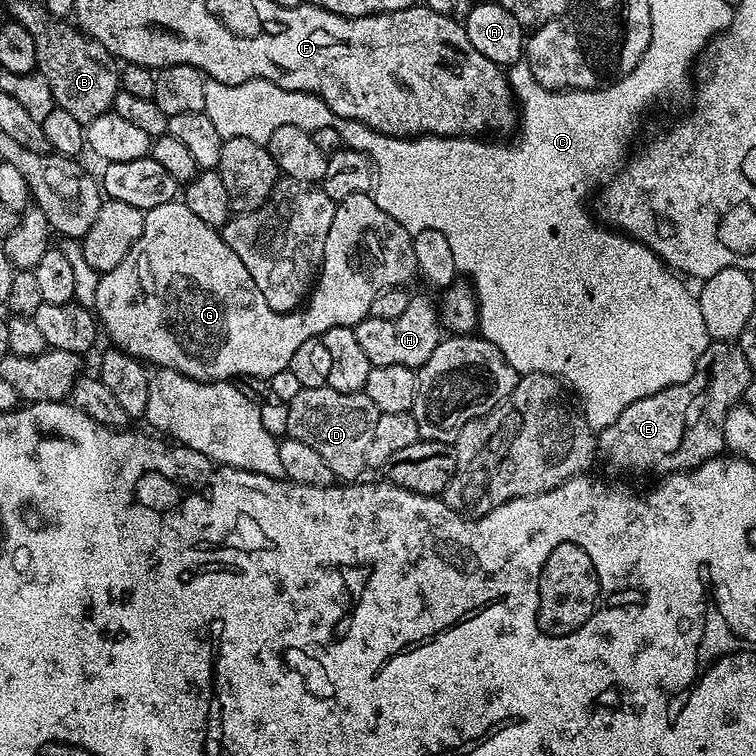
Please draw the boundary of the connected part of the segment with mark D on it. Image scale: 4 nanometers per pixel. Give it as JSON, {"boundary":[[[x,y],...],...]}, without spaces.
{"boundary":[[[330,387],[301,388],[288,405],[286,433],[291,439],[306,442],[330,466],[333,477],[344,482],[356,482],[366,472],[366,450],[374,439],[374,429],[378,426],[379,410],[370,402],[363,391],[339,393]]]}

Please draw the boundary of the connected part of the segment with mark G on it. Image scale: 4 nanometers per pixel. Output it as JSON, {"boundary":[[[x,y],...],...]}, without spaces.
{"boundary":[[[366,192],[350,194],[350,198],[339,201],[336,205],[334,222],[330,226],[330,234],[326,238],[324,264],[320,267],[319,277],[306,303],[295,312],[275,312],[266,302],[266,298],[262,298],[262,290],[258,290],[254,286],[254,278],[250,278],[250,270],[246,270],[246,266],[242,266],[242,258],[238,258],[238,254],[234,254],[234,250],[230,246],[226,246],[223,235],[217,229],[211,228],[206,222],[202,222],[202,218],[190,214],[188,207],[179,199],[174,199],[162,206],[154,206],[149,212],[144,213],[142,234],[138,238],[138,242],[134,242],[130,254],[126,254],[126,258],[122,258],[122,262],[118,262],[118,266],[114,266],[114,270],[101,275],[96,291],[94,312],[98,317],[98,324],[103,335],[105,332],[112,339],[111,343],[115,347],[129,352],[132,356],[137,356],[139,360],[156,368],[169,368],[175,372],[181,372],[184,376],[189,376],[192,380],[207,380],[209,382],[213,380],[232,382],[244,375],[271,378],[274,374],[288,368],[290,358],[294,358],[294,354],[298,350],[298,346],[302,346],[302,342],[321,338],[331,327],[351,328],[355,326],[359,320],[368,319],[370,302],[374,302],[374,298],[378,298],[378,294],[382,294],[382,290],[411,285],[411,280],[415,281],[418,276],[416,251],[412,245],[412,237],[413,233],[407,232],[398,222],[394,222],[394,218],[390,218],[390,214],[386,214],[386,210],[382,210],[382,206],[378,206],[375,195]]]}

